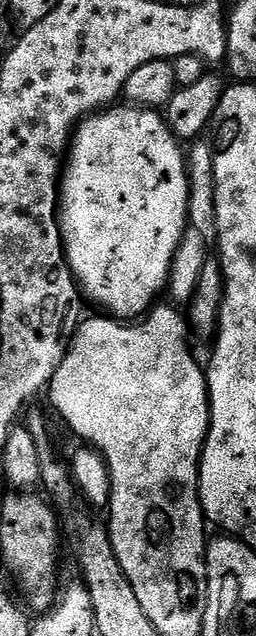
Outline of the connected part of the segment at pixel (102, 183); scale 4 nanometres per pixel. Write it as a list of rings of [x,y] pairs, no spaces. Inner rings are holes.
[[[113,105],[108,109],[102,109],[84,119],[81,120],[77,125],[77,130],[73,132],[73,138],[71,140],[71,150],[67,155],[67,162],[63,167],[63,174],[59,180],[59,222],[61,224],[61,241],[65,245],[65,260],[69,263],[70,270],[73,271],[73,278],[77,282],[80,294],[84,296],[86,300],[90,299],[93,303],[98,303],[101,307],[106,307],[107,310],[113,311],[109,312],[112,318],[117,321],[133,321],[138,317],[144,316],[146,312],[154,306],[156,297],[160,291],[164,292],[166,290],[169,281],[169,266],[173,263],[173,255],[177,251],[177,246],[181,244],[181,239],[185,236],[187,230],[187,220],[189,218],[189,169],[187,166],[187,155],[183,150],[181,152],[182,144],[173,135],[173,130],[169,128],[168,123],[165,122],[164,118],[156,110],[153,109],[142,109],[140,106],[134,105]]]

